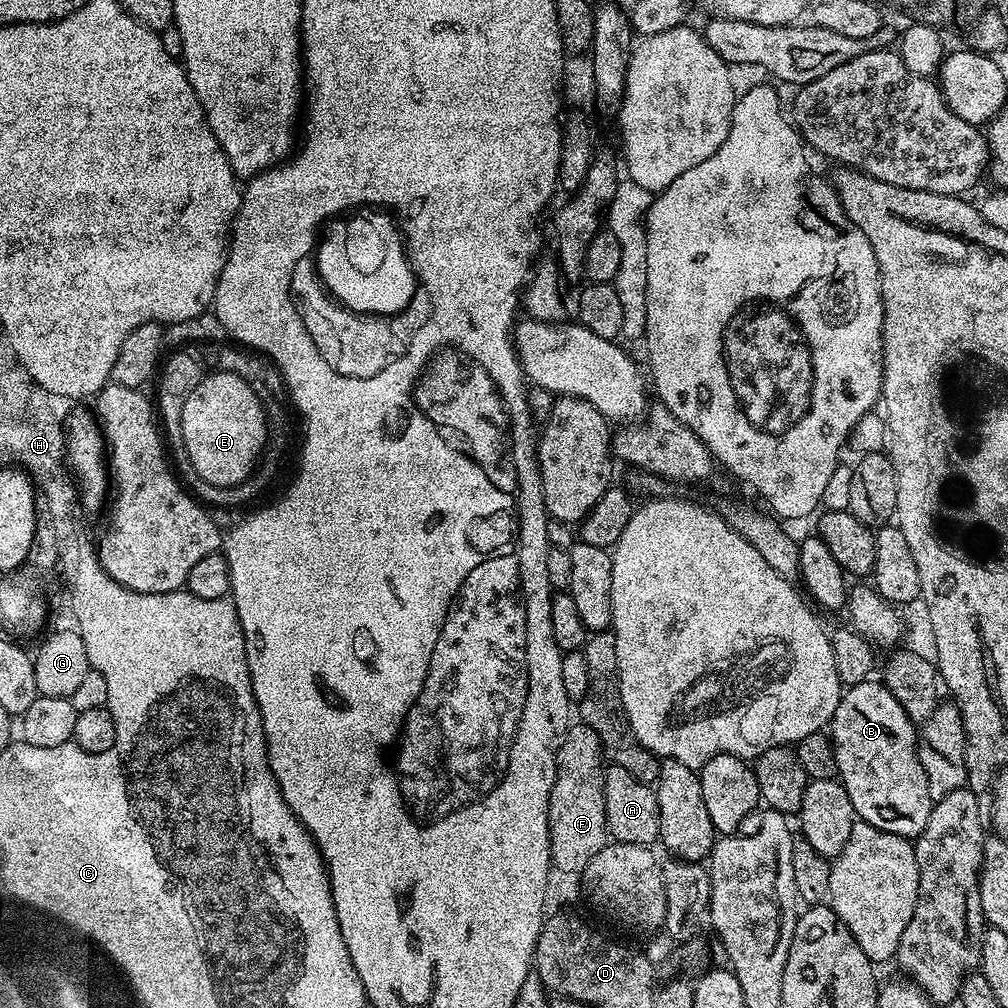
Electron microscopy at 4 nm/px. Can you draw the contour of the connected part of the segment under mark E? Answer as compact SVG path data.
M209 371L182 406L182 442L194 470L214 487L234 487L253 475L268 441L259 395L236 372Z

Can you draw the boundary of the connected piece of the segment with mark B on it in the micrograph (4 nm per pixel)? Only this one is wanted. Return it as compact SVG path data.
M869 678L849 687L832 715L830 737L837 758L838 779L846 794L850 794L859 819L878 826L878 830L915 838L926 826L934 803L916 749L918 728L890 690L874 681Z

